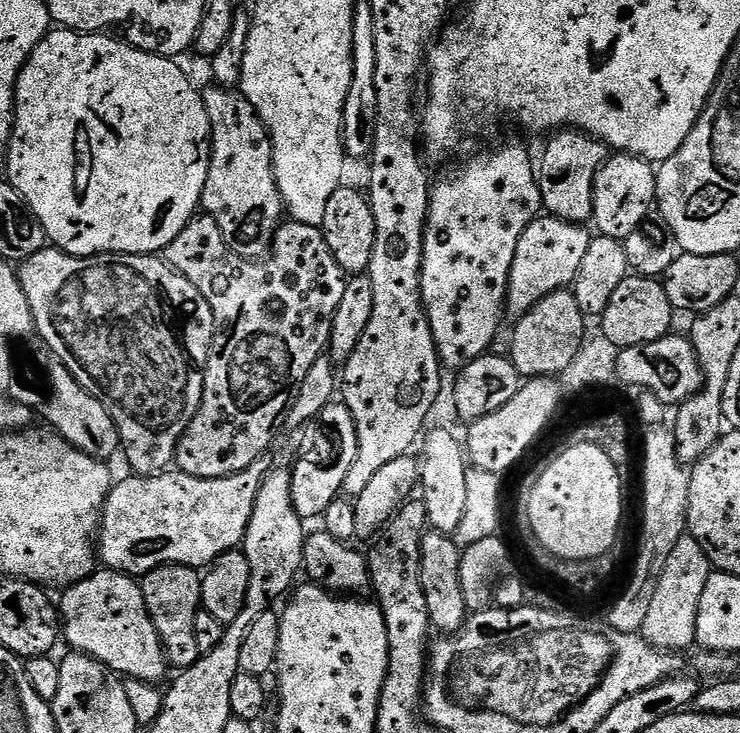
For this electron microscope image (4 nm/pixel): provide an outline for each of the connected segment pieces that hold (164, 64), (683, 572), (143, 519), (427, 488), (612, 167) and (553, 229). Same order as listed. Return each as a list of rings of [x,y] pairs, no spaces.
[[[53,27],[24,63],[24,69],[16,79],[16,111],[12,126],[12,137],[8,143],[7,183],[18,190],[21,200],[42,222],[45,237],[55,247],[71,256],[103,256],[123,254],[125,256],[146,256],[163,253],[164,249],[186,230],[186,226],[197,215],[200,208],[202,190],[212,161],[212,127],[206,114],[206,106],[201,89],[192,85],[192,80],[179,68],[175,59],[155,56],[153,52],[143,52],[133,44],[112,34],[85,34],[70,28]]]
[[[691,534],[678,538],[670,558],[666,558],[664,569],[656,579],[656,588],[650,598],[650,611],[646,613],[646,622],[642,635],[648,643],[673,654],[683,653],[683,648],[696,644],[696,618],[698,602],[702,600],[702,590],[714,571],[704,548]]]
[[[267,459],[259,460],[254,466],[248,467],[244,472],[239,472],[226,478],[194,478],[190,474],[179,470],[165,470],[154,476],[137,476],[128,474],[125,480],[117,479],[108,492],[108,497],[104,503],[104,510],[100,513],[100,531],[98,533],[98,560],[105,569],[114,572],[125,572],[133,578],[142,578],[146,573],[153,572],[156,568],[161,568],[163,564],[181,564],[187,568],[197,570],[207,569],[209,564],[213,564],[222,554],[239,549],[244,543],[244,535],[250,526],[250,518],[254,514],[254,502],[258,498],[258,490],[264,477],[267,476],[270,465]]]
[[[436,428],[423,437],[424,460],[422,459],[422,499],[428,515],[428,528],[455,537],[462,517],[466,514],[466,452],[444,428]]]
[[[609,155],[594,178],[592,220],[596,224],[595,231],[621,242],[637,232],[649,219],[648,211],[653,211],[656,202],[656,174],[657,169],[638,156]]]
[[[547,214],[541,215],[533,220],[530,226],[526,226],[522,238],[518,238],[518,250],[514,250],[514,262],[510,266],[508,278],[506,308],[509,313],[513,312],[513,317],[525,316],[535,304],[542,302],[542,298],[576,283],[578,266],[582,266],[582,257],[586,255],[586,249],[590,246],[593,237],[593,233],[587,232],[588,230],[583,224],[571,224],[565,220],[559,220],[557,216]]]

